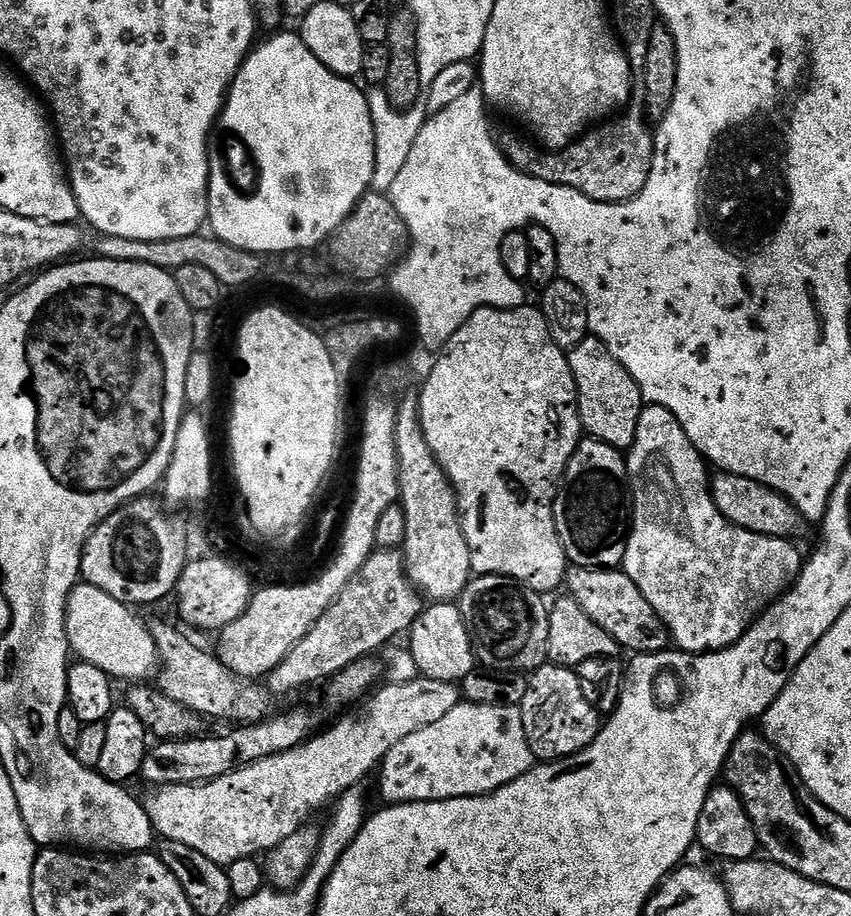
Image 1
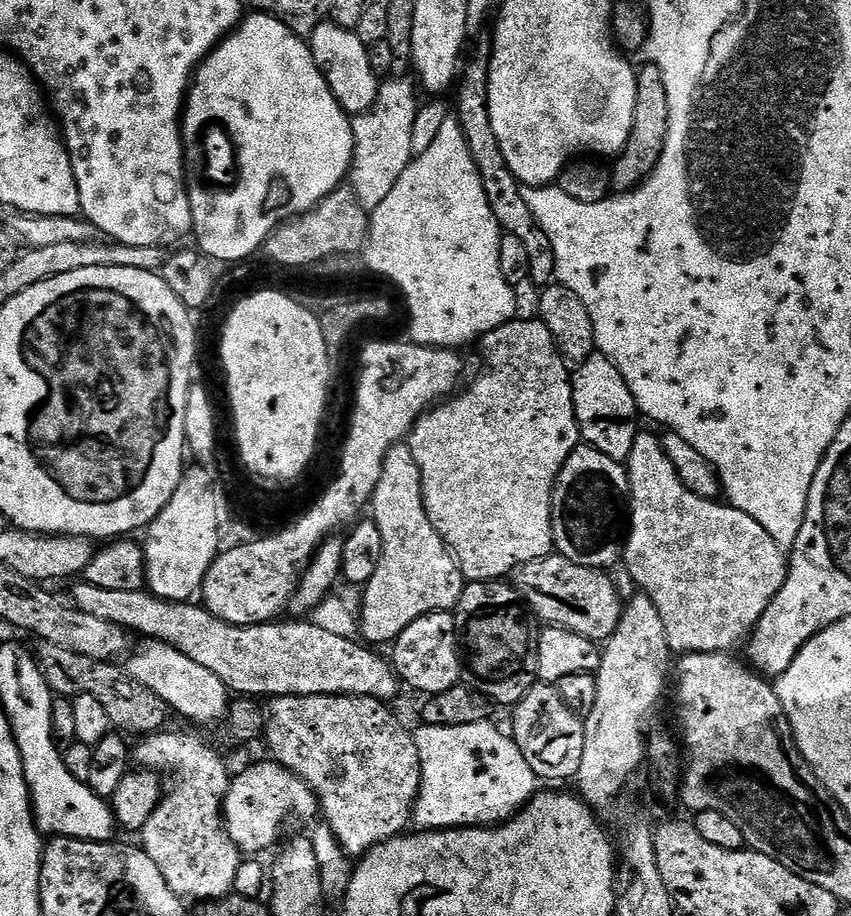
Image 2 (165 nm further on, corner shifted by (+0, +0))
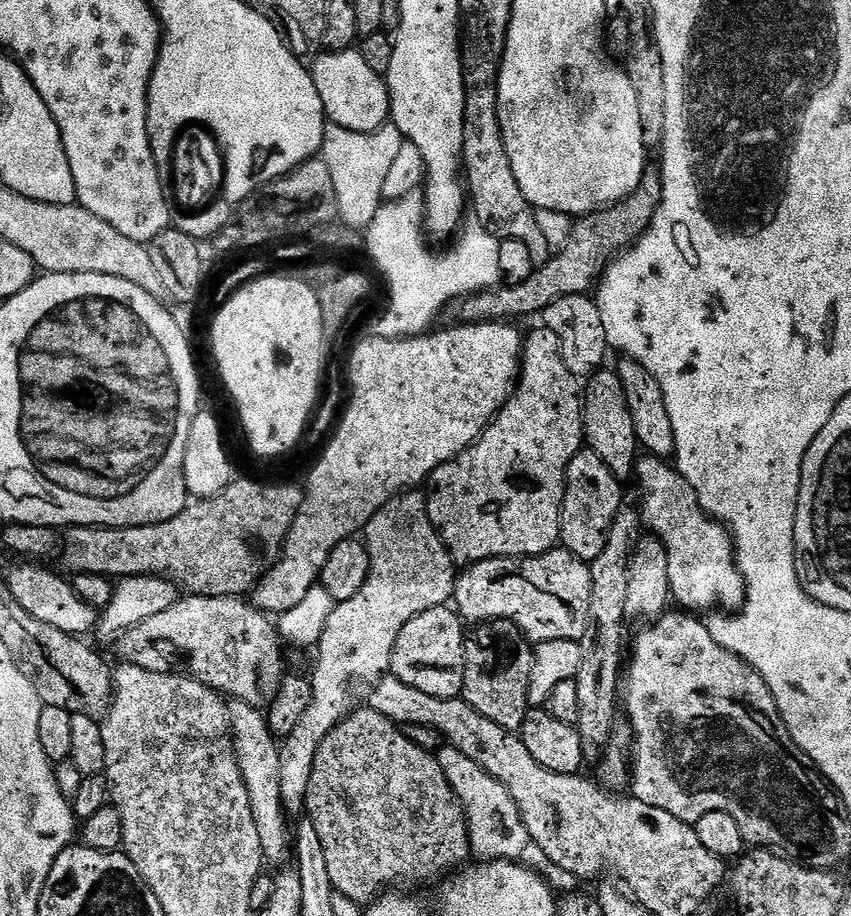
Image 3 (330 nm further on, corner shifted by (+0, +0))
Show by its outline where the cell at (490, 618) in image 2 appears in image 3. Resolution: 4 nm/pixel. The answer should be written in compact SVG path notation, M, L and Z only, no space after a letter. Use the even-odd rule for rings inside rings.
M489 620L487 624L478 624L471 629L464 649L466 650L466 666L464 667L463 699L467 700L482 718L490 718L490 722L498 722L508 732L519 733L524 727L524 719L528 717L530 705L530 666L534 666L534 644L525 636L523 630L509 620Z

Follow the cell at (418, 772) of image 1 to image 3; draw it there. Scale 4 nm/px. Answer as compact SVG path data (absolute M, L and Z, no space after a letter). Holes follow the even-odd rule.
M444 746L439 749L438 759L446 778L452 783L452 789L456 792L456 797L460 799L460 805L464 811L464 817L468 823L468 835L472 841L472 856L477 861L486 860L514 860L519 861L520 855L527 848L530 848L528 831L522 822L522 814L518 810L516 800L510 794L510 790L498 778L494 778L478 762L466 758L457 748Z

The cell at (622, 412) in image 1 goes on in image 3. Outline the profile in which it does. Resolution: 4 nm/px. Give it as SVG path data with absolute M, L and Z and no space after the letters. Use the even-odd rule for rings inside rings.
M601 370L587 377L584 397L584 435L587 447L621 482L633 479L638 459L638 445L634 434L634 418L630 418L630 406L626 406L626 390L622 390L622 378L614 370Z

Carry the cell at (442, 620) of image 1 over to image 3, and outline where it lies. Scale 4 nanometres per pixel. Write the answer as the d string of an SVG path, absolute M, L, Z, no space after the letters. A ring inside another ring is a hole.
M451 607L426 610L402 626L402 634L394 642L391 675L406 686L414 686L414 690L422 690L422 694L455 700L464 690L465 643L465 621Z

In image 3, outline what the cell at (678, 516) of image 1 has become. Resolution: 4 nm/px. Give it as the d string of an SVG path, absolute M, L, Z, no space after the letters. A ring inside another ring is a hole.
M644 454L636 461L635 475L644 487L642 520L651 535L666 546L670 558L672 600L692 614L711 613L716 603L724 610L740 610L744 606L744 575L736 565L736 549L731 532L720 521L712 519L698 502L696 491L667 459Z

